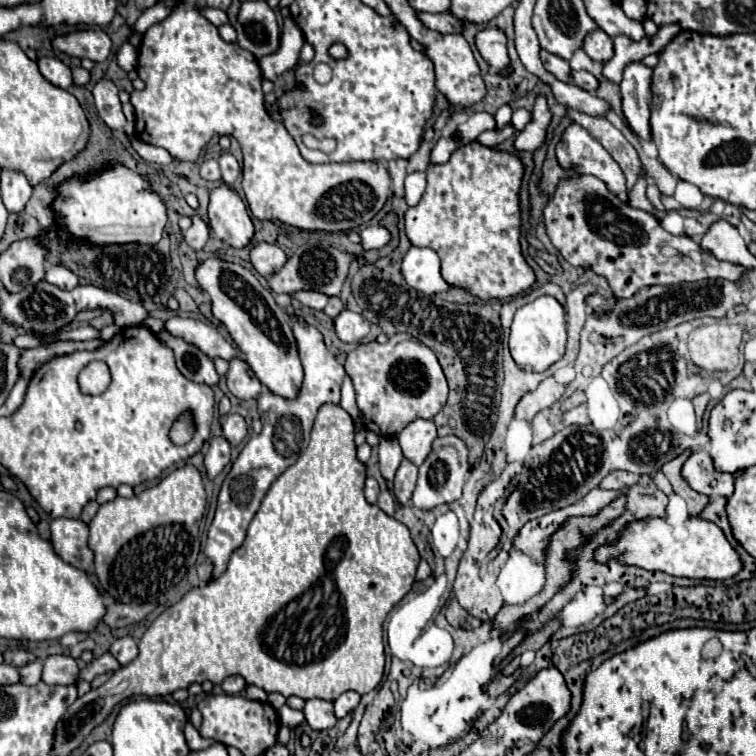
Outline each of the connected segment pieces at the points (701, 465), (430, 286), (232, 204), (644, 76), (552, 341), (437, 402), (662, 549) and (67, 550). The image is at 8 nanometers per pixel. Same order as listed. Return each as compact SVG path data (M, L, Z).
M694 450L694 454L688 458L688 462L684 464L684 478L688 478L688 484L700 492L700 494L706 494L706 496L726 496L730 498L734 494L734 480L742 474L740 472L734 472L734 474L722 474L714 468L714 462L710 458L710 454L706 454L704 450Z
M412 246L402 260L402 276L410 288L425 296L440 294L450 288L440 274L440 258L430 248Z
M220 186L210 194L210 228L218 240L232 248L246 248L254 238L252 218L240 200L240 196L228 188Z
M630 62L624 68L624 80L620 84L622 92L622 110L628 126L642 138L650 140L650 106L652 106L652 68L642 62Z
M540 296L534 302L516 310L510 326L510 354L522 370L544 372L564 356L566 348L566 316L562 304L552 296Z
M394 334L386 344L358 344L344 368L354 384L366 428L378 436L398 436L416 418L432 420L448 398L448 382L436 354L410 334Z
M646 518L642 522L630 524L620 542L614 546L602 546L596 550L598 562L608 562L610 558L618 558L626 566L640 566L646 570L662 570L670 576L684 578L708 578L708 580L728 580L742 570L742 560L738 552L732 548L722 528L714 522L702 518L688 518L684 530L674 530L662 518Z
M56 518L50 522L50 530L50 542L62 560L82 570L92 566L92 552L88 548L88 526L82 520Z

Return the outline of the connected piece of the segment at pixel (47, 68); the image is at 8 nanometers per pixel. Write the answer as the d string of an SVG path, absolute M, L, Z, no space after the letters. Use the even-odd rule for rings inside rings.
M48 56L38 58L38 68L40 68L40 74L50 84L54 84L58 88L66 90L72 84L72 72L70 72L70 68L64 62L60 62L58 58L48 58Z

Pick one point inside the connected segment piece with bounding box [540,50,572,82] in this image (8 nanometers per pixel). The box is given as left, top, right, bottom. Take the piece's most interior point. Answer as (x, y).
(554, 64)

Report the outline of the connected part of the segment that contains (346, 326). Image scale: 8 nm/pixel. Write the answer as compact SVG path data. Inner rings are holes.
M344 308L336 318L334 318L334 330L338 334L338 338L342 342L360 342L362 338L368 336L370 332L370 322L358 314L358 312L352 312L348 308Z

